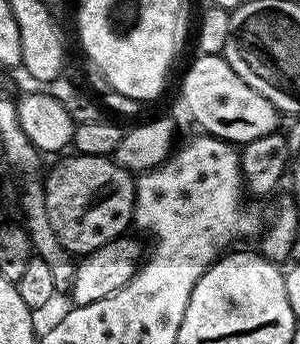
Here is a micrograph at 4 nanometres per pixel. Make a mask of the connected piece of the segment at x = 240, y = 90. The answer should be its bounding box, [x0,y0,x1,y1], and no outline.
[181,54,278,144]

